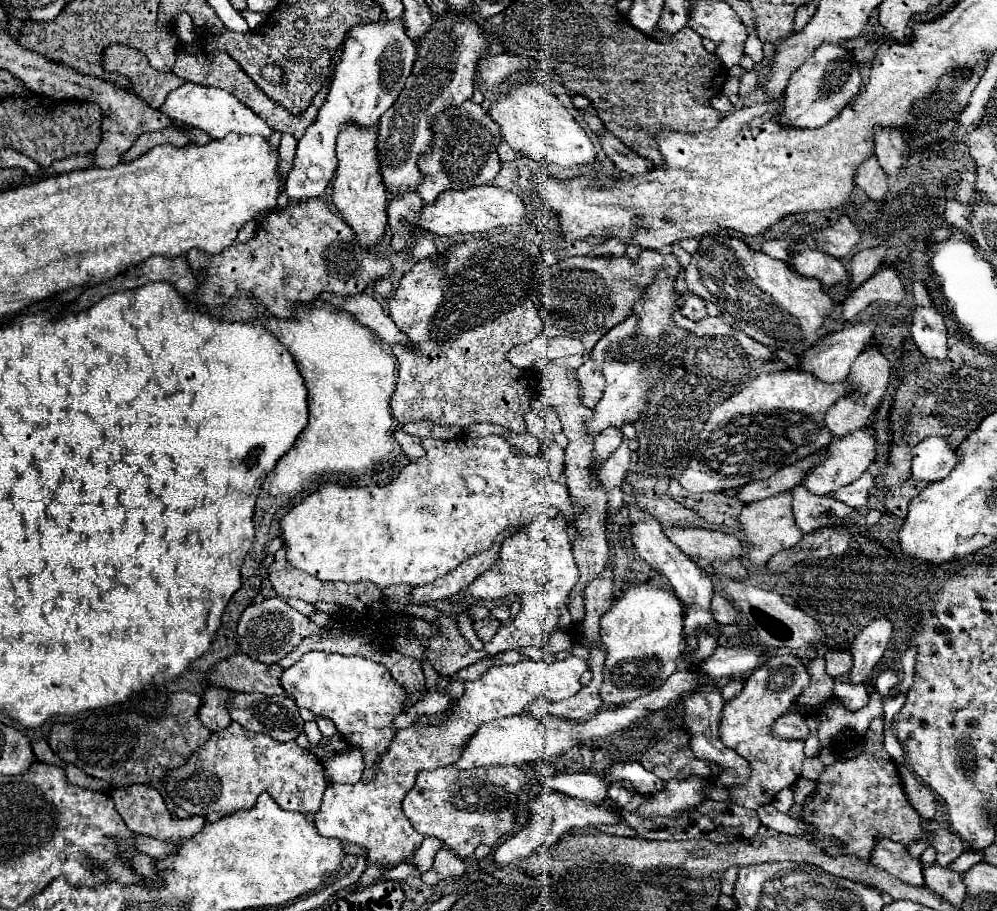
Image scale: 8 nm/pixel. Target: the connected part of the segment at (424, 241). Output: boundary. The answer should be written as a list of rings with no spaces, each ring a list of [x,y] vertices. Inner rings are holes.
[[[423,230],[423,236],[417,240],[417,244],[411,250],[411,254],[413,254],[415,260],[423,260],[423,258],[429,258],[429,256],[437,254],[437,248],[435,248],[433,238],[435,238],[435,234]]]

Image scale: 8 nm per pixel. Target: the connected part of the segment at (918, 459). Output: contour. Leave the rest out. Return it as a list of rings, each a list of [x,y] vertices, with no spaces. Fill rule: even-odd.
[[[925,438],[913,448],[911,474],[919,482],[933,484],[943,480],[955,464],[955,452],[949,448],[945,438]]]

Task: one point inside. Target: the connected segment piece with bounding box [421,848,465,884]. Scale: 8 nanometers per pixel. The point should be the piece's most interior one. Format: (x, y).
(446, 864)

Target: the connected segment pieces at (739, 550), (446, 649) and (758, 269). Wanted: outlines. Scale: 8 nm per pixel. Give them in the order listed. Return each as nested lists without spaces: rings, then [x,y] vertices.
[[[665,528],[669,540],[677,544],[687,556],[695,560],[695,564],[701,564],[707,572],[711,572],[711,564],[715,560],[729,562],[729,560],[741,560],[743,558],[743,546],[741,540],[735,534],[725,534],[717,530],[705,530],[705,528]]]
[[[437,600],[437,604],[431,604],[431,606],[443,612],[443,616],[437,620],[441,634],[437,638],[423,640],[425,656],[435,670],[447,676],[455,676],[459,670],[489,656],[485,650],[471,648],[455,626],[455,616],[467,612],[465,604],[461,602],[451,604],[447,600]]]
[[[725,230],[707,234],[701,238],[699,250],[691,256],[691,262],[685,270],[685,282],[691,294],[697,294],[703,300],[715,302],[719,312],[729,316],[735,328],[743,330],[747,336],[751,336],[753,340],[765,346],[771,346],[775,350],[787,350],[795,356],[801,356],[805,350],[809,350],[809,346],[819,342],[821,326],[825,318],[837,308],[835,300],[823,290],[821,282],[797,276],[791,268],[787,268],[785,262],[773,260],[761,252],[753,252],[739,238],[729,238],[729,232]]]

